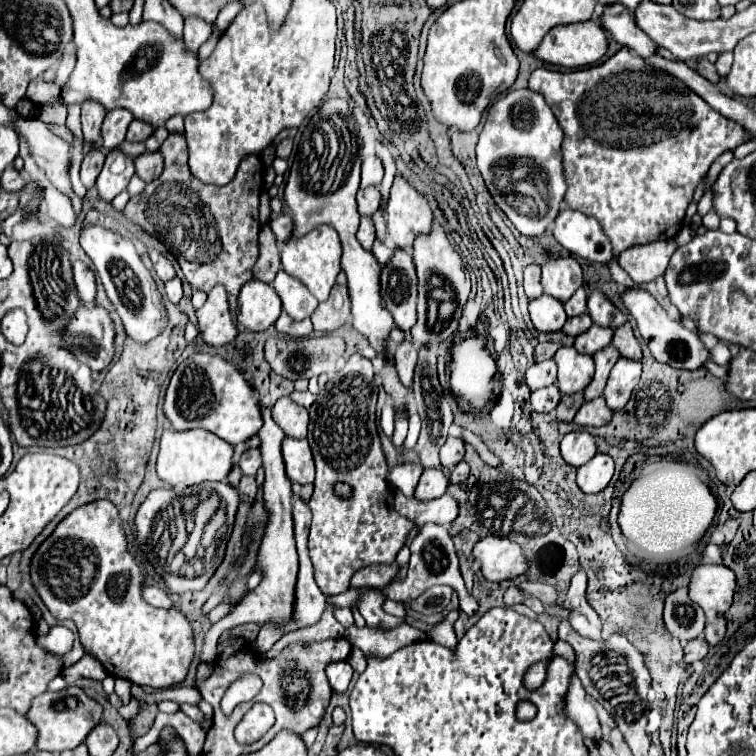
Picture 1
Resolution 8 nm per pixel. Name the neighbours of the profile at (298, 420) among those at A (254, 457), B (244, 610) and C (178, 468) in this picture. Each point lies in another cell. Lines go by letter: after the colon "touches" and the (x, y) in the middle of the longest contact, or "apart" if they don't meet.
A: apart
B: touches (277, 425)
C: apart

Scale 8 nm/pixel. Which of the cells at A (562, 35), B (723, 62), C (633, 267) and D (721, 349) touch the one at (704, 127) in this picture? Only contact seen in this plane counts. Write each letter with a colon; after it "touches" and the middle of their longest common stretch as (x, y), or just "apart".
A: touches (582, 67)
B: apart
C: touches (642, 244)
D: apart

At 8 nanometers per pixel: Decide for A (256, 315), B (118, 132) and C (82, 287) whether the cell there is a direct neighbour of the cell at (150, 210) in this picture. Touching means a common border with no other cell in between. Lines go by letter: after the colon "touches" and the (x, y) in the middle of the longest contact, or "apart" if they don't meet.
A: touches (237, 301)
B: apart
C: apart

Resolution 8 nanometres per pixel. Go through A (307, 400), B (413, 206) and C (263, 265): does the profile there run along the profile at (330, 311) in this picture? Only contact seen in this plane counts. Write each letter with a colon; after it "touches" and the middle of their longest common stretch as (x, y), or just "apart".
A: apart
B: apart
C: apart

